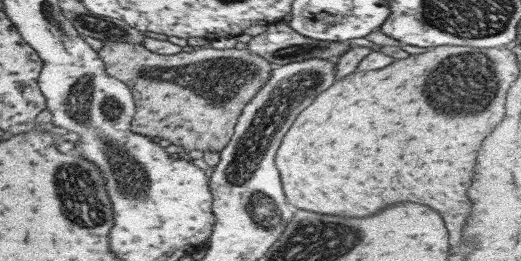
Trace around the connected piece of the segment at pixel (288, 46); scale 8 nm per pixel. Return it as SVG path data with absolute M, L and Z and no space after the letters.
M281 22L268 24L266 31L251 37L246 44L246 49L277 66L308 58L337 59L350 48L349 42L324 42L304 37Z

